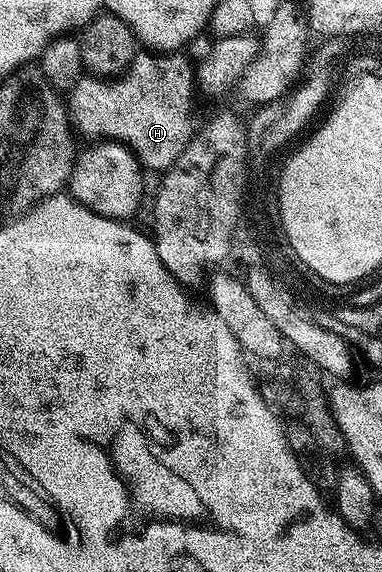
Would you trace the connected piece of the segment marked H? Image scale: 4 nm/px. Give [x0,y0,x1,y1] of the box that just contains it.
[68,51,196,171]

